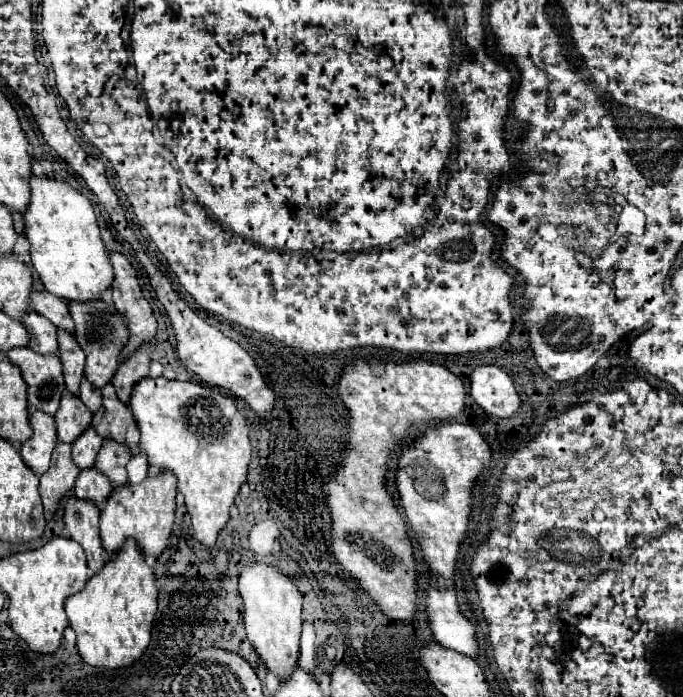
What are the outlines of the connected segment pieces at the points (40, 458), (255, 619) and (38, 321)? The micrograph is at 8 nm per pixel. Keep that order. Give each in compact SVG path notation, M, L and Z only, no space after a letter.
M31 413L29 423L33 437L21 445L21 457L35 475L43 475L49 471L51 453L57 445L55 421L53 417L47 417L47 413Z
M247 563L243 567L239 591L245 603L245 629L249 643L255 647L263 665L279 681L287 681L299 661L299 639L303 627L301 593L297 591L293 579L265 563Z
M27 313L27 317L23 317L23 325L29 331L31 337L31 349L35 353L41 355L57 355L59 351L59 341L57 341L57 327L51 325L51 321L47 321L45 317L41 317L39 313Z

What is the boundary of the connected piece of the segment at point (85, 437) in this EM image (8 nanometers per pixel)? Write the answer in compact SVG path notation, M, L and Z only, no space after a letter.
M87 429L75 443L73 443L73 453L71 459L79 469L91 469L95 467L97 453L101 449L101 437L95 433L95 429Z

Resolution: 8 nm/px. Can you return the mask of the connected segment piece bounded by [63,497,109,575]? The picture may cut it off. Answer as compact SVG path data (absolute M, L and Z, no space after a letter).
M69 497L63 515L69 537L77 541L87 555L91 575L99 573L109 559L99 537L99 513L99 507L91 505L91 501L79 501L77 497Z

